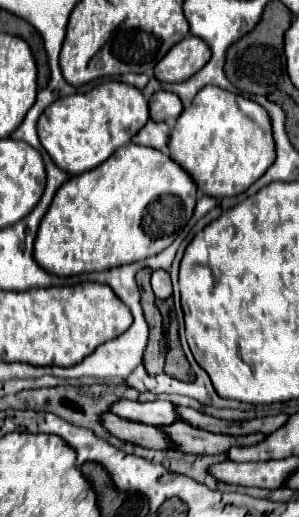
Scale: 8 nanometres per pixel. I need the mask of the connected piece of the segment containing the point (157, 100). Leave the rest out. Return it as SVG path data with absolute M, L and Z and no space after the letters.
M156 91L148 99L150 107L150 119L152 121L166 121L166 119L176 119L182 113L182 101L174 93L166 91Z

